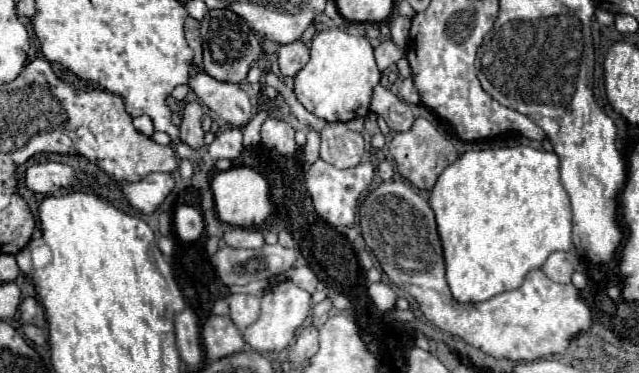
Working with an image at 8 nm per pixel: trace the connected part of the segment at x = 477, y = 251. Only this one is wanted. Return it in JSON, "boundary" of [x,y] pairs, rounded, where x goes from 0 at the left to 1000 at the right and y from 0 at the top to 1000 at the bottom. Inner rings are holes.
{"boundary":[[[825,389],[731,405],[687,469],[674,507],[671,550],[684,582],[700,705],[700,759],[718,812],[746,812],[809,775],[822,737],[831,721],[844,721],[862,678],[897,668],[890,523],[875,485],[875,421],[865,405]]]}

